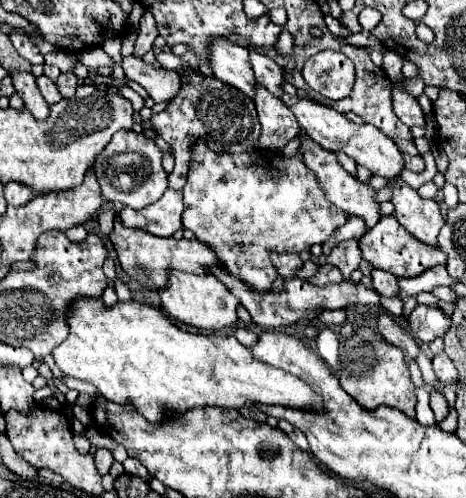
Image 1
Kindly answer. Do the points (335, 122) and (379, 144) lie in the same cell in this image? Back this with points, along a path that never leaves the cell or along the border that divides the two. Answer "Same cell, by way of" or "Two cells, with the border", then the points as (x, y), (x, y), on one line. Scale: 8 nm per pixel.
Same cell, by way of (356, 133)

